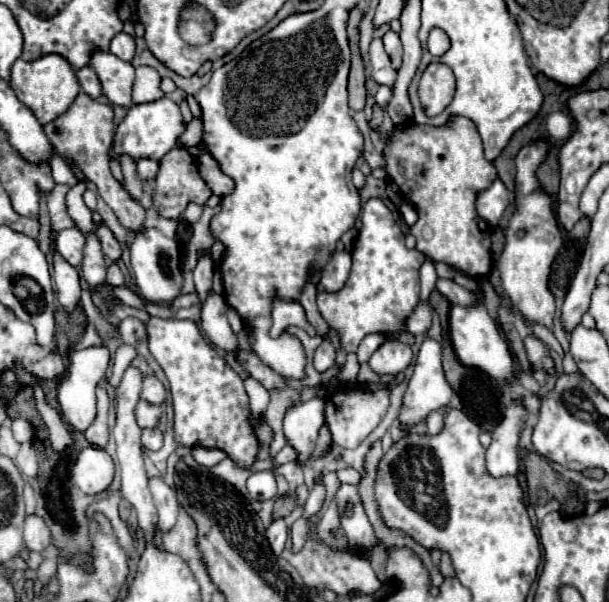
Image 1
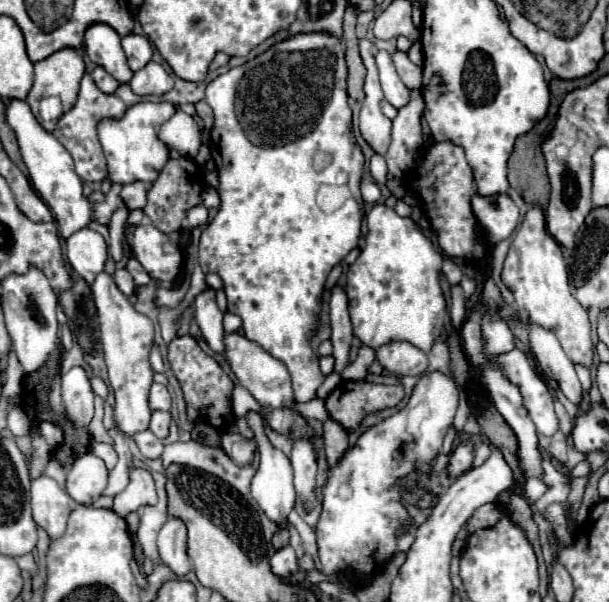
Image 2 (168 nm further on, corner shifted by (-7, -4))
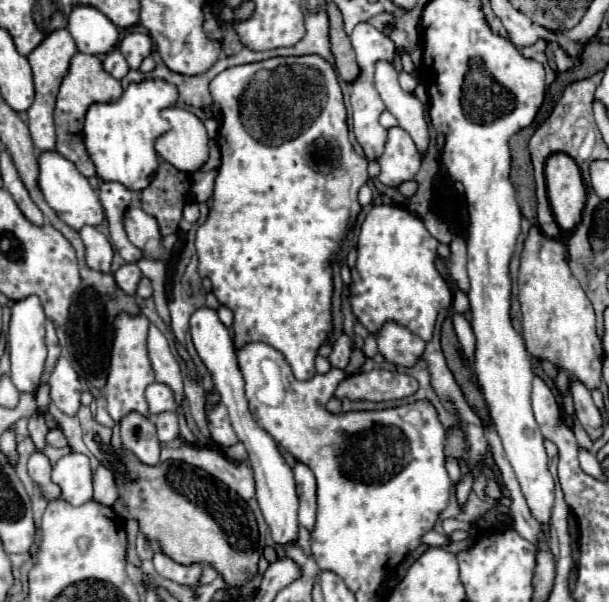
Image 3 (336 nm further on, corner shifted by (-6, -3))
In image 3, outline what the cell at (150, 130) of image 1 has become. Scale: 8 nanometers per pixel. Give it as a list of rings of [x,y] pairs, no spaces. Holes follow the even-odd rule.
[[[144,80],[130,84],[122,98],[110,104],[92,104],[84,122],[84,144],[96,164],[96,172],[104,182],[120,182],[126,188],[144,190],[158,170],[154,140],[166,132],[168,122],[160,116],[164,108],[176,104],[178,92],[164,80]]]

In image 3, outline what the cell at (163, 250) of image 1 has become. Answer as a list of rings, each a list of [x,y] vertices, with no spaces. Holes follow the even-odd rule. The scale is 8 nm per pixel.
[[[130,206],[126,210],[126,216],[124,216],[124,228],[126,228],[126,234],[128,234],[128,240],[142,250],[142,254],[146,256],[146,244],[148,240],[160,240],[160,230],[158,230],[158,224],[152,216],[148,216],[140,206]]]

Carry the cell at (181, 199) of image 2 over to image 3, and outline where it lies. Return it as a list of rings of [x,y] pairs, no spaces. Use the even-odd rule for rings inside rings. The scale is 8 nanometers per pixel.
[[[168,162],[160,164],[150,186],[140,192],[142,210],[146,210],[146,214],[156,218],[162,236],[178,232],[182,208],[186,204],[186,194],[188,194],[186,174],[182,174]]]

